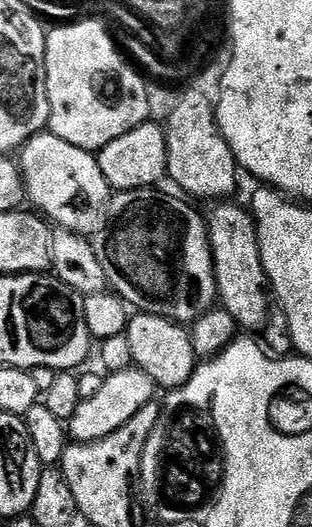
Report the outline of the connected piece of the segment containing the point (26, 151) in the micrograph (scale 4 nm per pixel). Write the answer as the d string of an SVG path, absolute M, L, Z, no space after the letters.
M46 130L33 136L20 149L19 167L28 203L33 203L32 207L50 225L86 238L97 235L109 211L111 189L94 153L71 146L71 142L63 142L63 138Z

